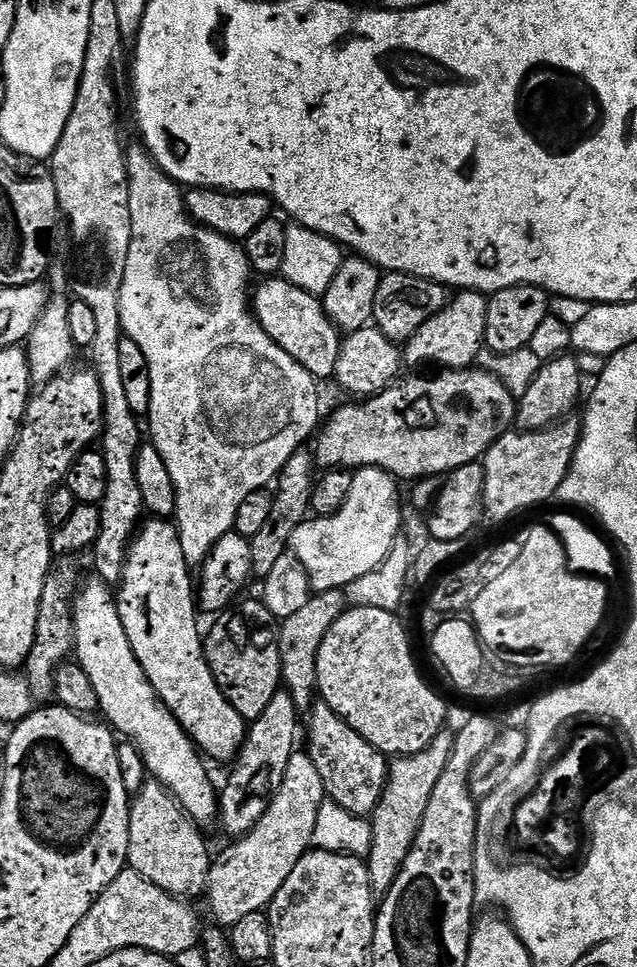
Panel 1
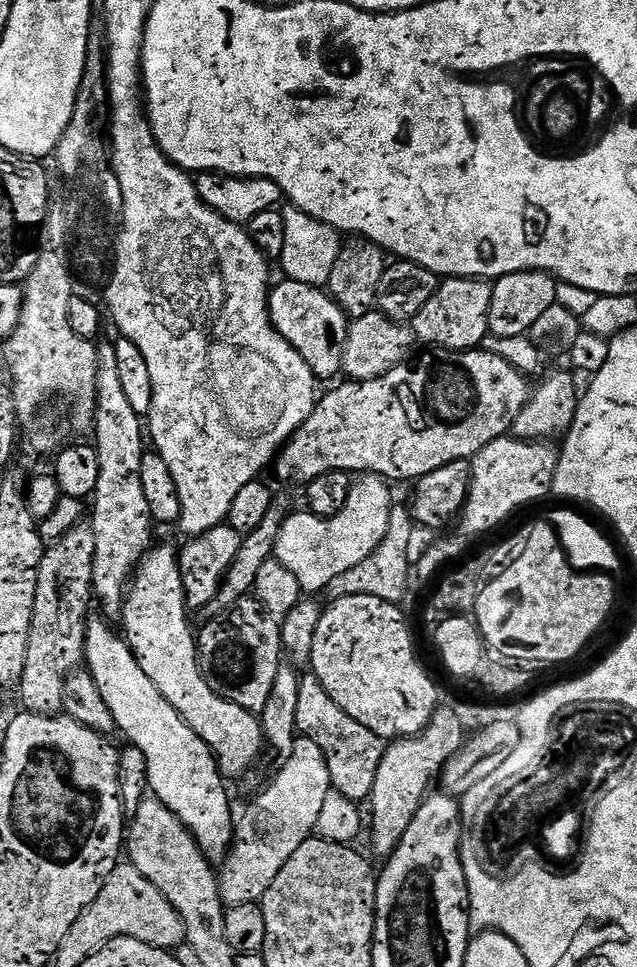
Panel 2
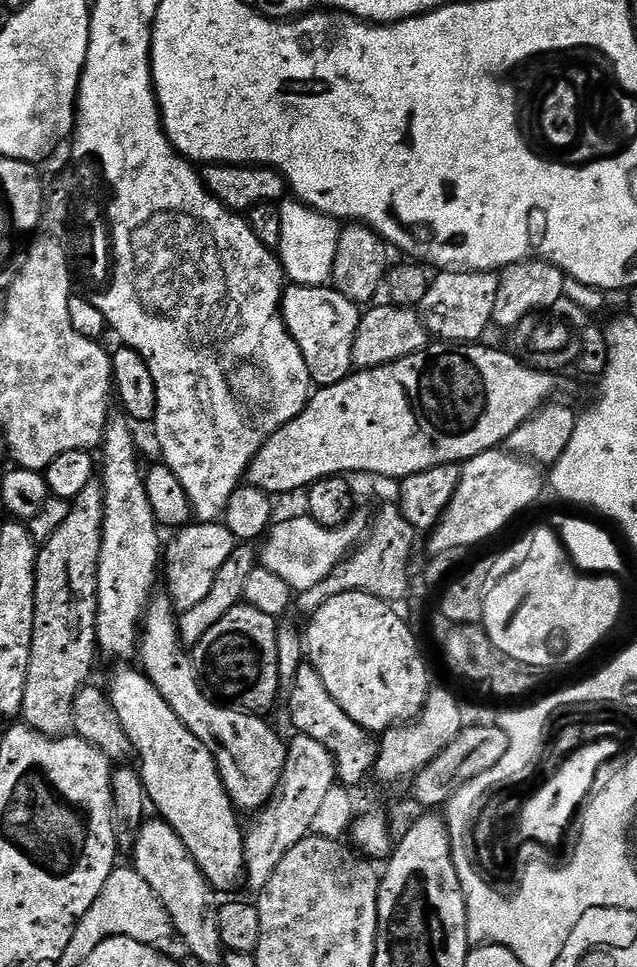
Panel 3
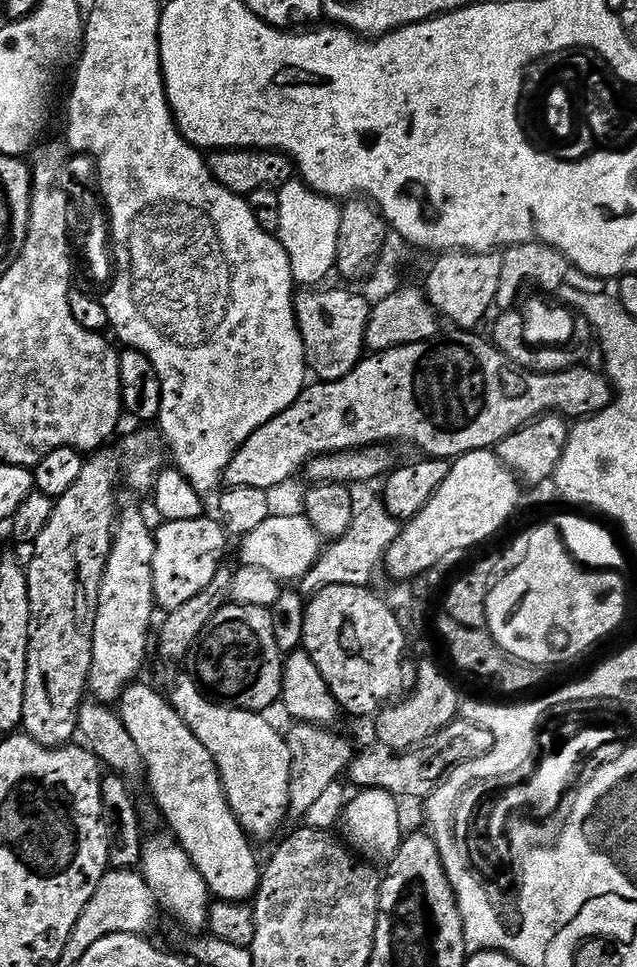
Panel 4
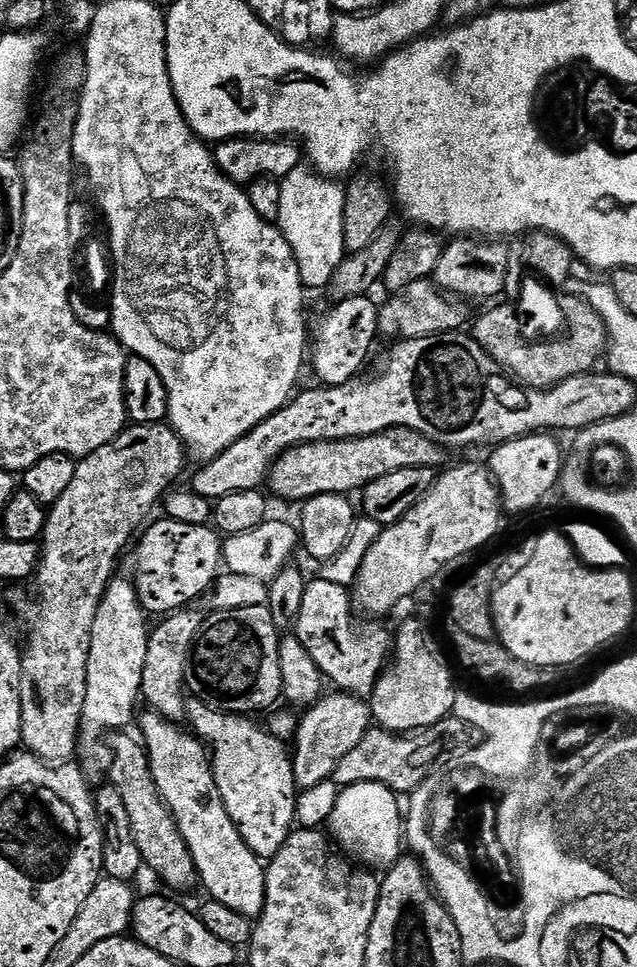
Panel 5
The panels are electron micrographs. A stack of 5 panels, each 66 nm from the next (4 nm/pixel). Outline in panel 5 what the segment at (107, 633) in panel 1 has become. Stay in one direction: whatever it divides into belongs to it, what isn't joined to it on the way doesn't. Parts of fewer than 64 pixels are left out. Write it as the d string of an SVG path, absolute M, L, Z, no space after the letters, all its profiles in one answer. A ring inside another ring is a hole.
M155 710L145 711L145 716L139 717L140 728L144 731L142 743L148 749L150 770L154 774L154 782L160 791L160 797L164 799L164 805L172 811L172 817L176 819L178 830L190 850L190 858L194 858L196 875L199 883L204 884L207 895L213 900L222 902L222 906L230 906L230 910L238 910L238 914L249 918L259 918L266 902L266 871L265 865L259 856L256 856L242 842L242 834L238 834L238 826L226 814L226 806L220 797L220 791L216 785L216 779L212 773L212 761L207 747L195 735L186 733L173 721L167 720Z

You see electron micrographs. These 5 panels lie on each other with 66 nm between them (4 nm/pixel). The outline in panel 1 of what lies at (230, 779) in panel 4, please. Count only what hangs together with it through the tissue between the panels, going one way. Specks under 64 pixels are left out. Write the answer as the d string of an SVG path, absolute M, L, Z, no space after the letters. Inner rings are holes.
M145 519L143 523L141 523L136 535L132 537L132 543L128 546L126 559L124 561L124 573L120 575L120 583L118 585L116 609L122 618L122 626L126 630L126 638L130 638L130 646L134 650L134 654L138 658L138 662L142 666L142 670L150 682L150 686L154 686L154 690L160 695L160 701L172 711L174 718L181 724L185 732L191 736L193 744L200 749L205 757L211 758L211 756L213 756L216 760L228 760L227 762L235 761L237 754L240 752L241 746L244 744L246 721L244 721L244 719L238 714L238 710L234 710L234 706L230 706L230 702L222 694L222 690L218 686L218 682L214 678L214 674L210 670L210 666L204 657L204 636L202 635L202 628L200 632L199 626L196 625L196 616L198 617L198 596L194 591L194 572L184 557L182 542L180 541L180 531L177 530L175 523L173 523L171 519L148 519Z

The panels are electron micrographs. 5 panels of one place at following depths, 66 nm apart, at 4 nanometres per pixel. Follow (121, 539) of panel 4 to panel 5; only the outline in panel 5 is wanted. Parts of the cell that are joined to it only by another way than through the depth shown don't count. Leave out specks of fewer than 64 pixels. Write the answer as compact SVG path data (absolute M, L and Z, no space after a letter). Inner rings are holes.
M114 578L100 599L94 630L90 634L90 650L86 666L86 698L84 715L80 717L79 743L92 748L109 734L127 729L137 715L136 703L141 703L142 670L146 666L146 650L150 624L147 624L140 595L131 579Z

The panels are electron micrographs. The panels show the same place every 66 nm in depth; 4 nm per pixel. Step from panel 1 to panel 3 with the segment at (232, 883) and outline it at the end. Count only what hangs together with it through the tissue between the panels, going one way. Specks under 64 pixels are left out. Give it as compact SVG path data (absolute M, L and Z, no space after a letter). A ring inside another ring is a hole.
M293 735L293 740L287 741L286 747L288 757L284 763L284 773L280 775L280 785L276 787L275 793L268 799L268 803L255 813L252 825L247 825L244 833L244 875L246 884L249 884L253 890L259 890L266 886L270 880L270 874L278 870L278 862L282 862L284 855L292 849L295 844L302 842L312 832L312 822L315 815L318 814L322 798L326 798L326 793L337 783L336 759L314 738L309 736Z

